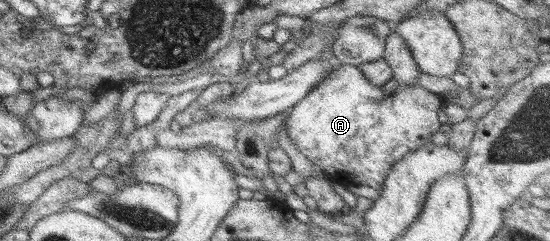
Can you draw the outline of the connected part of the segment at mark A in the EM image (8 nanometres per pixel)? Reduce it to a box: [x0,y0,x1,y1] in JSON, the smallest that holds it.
[283,63,441,190]

